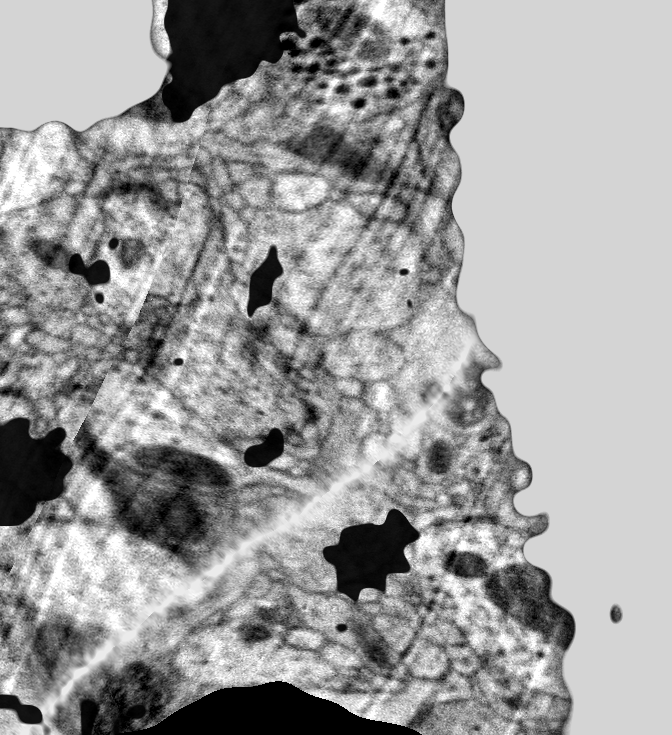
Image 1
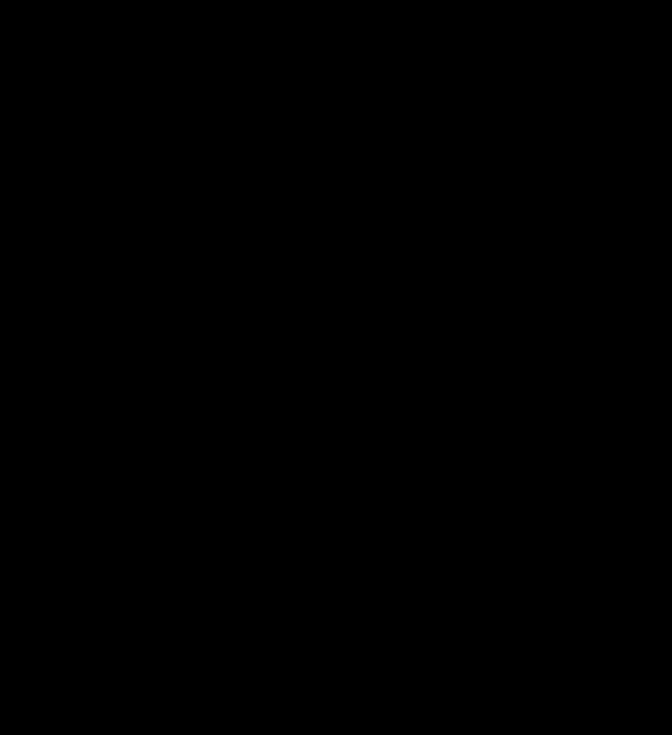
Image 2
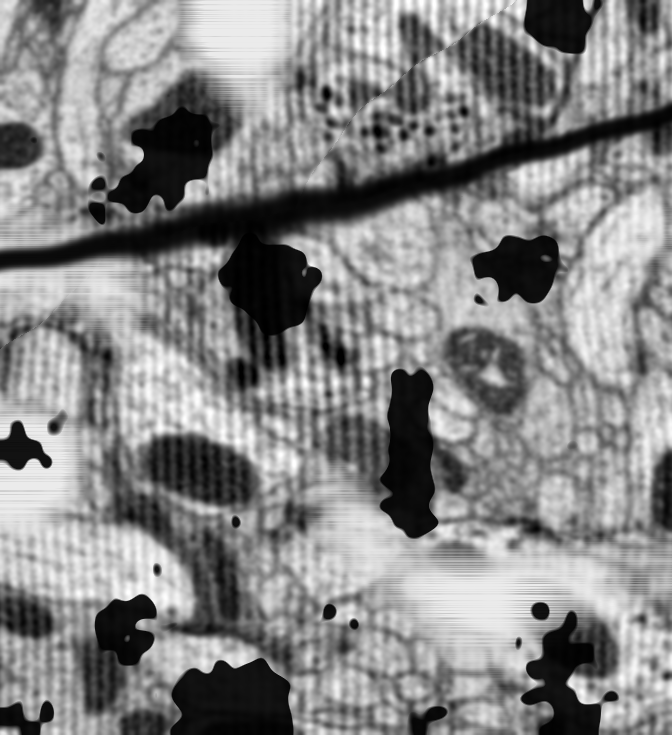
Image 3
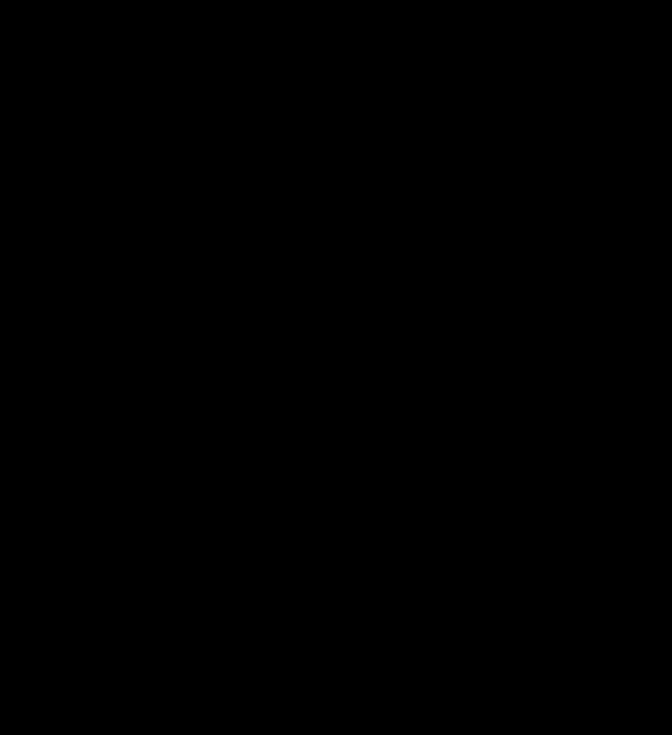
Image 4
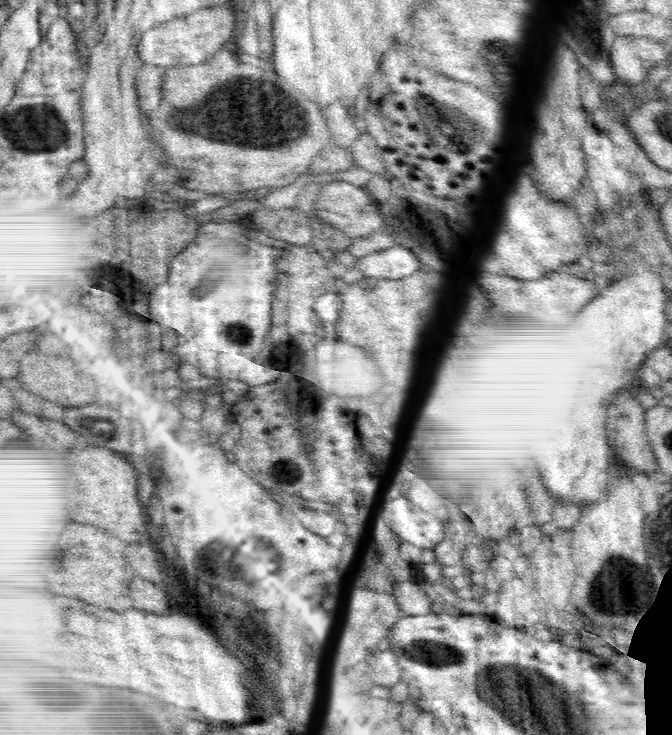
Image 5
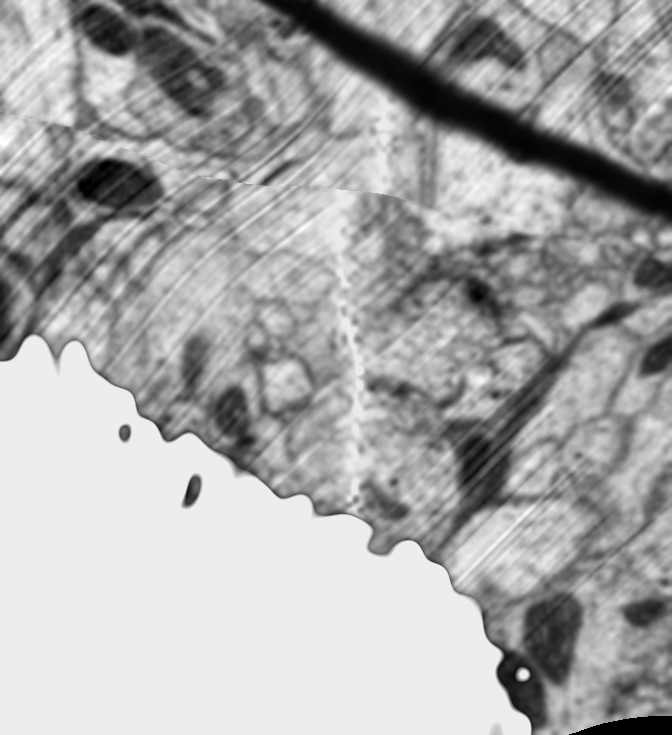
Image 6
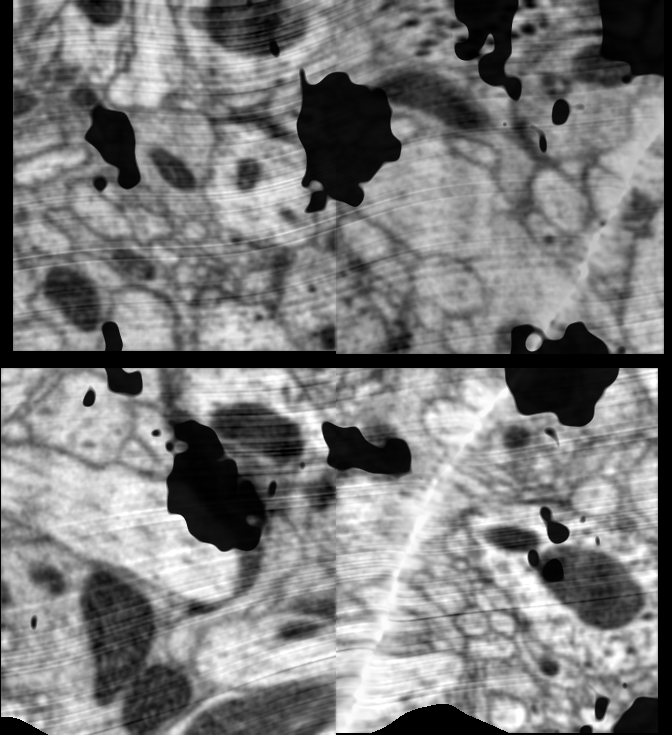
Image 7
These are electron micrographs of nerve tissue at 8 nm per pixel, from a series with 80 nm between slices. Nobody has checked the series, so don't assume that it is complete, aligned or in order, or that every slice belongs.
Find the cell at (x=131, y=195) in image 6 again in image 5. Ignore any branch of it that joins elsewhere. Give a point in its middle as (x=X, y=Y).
(x=528, y=310)

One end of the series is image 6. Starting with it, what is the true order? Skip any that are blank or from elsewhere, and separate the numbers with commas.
6, 1, 7, 5, 3

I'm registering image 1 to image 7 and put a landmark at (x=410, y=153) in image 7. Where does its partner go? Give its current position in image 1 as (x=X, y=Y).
(x=318, y=219)

